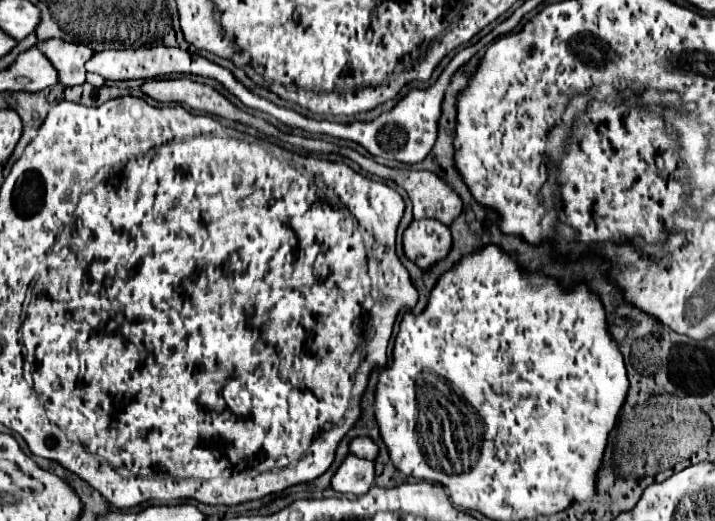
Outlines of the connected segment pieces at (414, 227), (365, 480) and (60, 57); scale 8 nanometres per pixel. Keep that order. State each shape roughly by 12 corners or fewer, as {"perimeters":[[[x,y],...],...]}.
{"perimeters":[[[434,218],[410,222],[406,256],[426,270],[448,254],[452,238]],[[348,454],[332,488],[362,496],[374,484],[374,462]],[[60,38],[38,42],[58,82],[84,84],[84,62],[92,50]]]}

